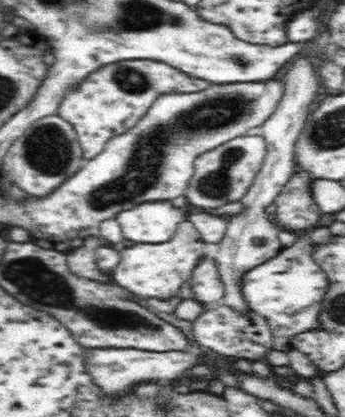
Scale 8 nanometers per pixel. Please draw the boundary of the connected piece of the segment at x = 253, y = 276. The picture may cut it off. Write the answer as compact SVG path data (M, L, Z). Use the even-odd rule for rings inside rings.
M300 235L289 249L281 249L273 259L247 270L241 279L241 293L247 305L269 322L274 350L289 352L293 335L319 327L321 299L327 291L327 277L311 257L309 235Z

